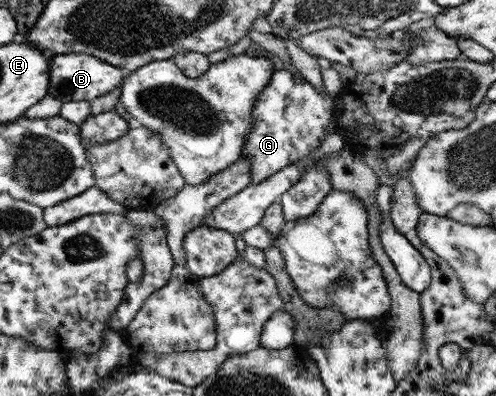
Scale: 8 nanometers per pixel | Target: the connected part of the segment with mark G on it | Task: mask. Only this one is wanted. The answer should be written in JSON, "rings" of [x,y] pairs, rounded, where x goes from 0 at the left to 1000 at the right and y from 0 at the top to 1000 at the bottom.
{"rings":[[[577,174],[554,179],[544,215],[514,260],[514,308],[506,311],[498,359],[490,361],[486,402],[508,404],[508,465],[532,460],[645,371],[677,273],[671,258],[613,197]]]}

